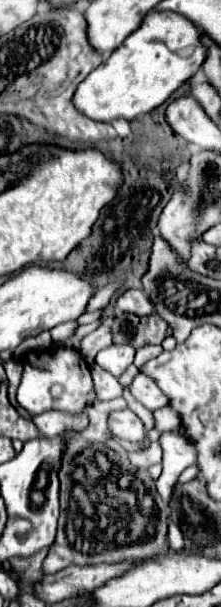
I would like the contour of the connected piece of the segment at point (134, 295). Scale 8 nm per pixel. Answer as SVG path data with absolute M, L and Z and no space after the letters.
M127 290L125 294L121 294L117 300L117 310L127 314L137 314L137 316L155 314L153 302L143 290Z

